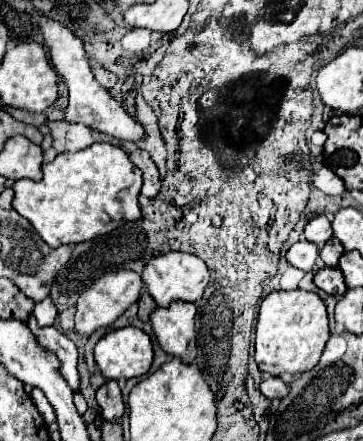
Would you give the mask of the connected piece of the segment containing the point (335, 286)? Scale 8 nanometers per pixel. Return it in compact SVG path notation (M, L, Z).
M324 268L324 270L318 270L314 274L314 284L332 294L332 296L342 296L346 292L346 284L344 284L344 274L340 272L340 268Z

